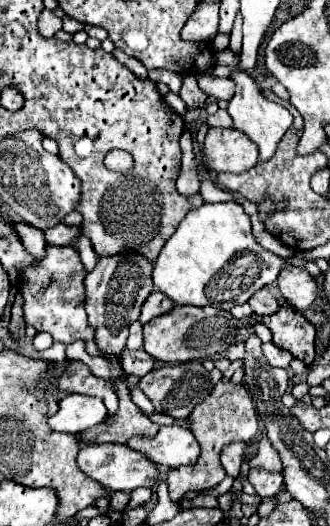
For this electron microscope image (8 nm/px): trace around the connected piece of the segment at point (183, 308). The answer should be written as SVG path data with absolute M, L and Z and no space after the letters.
M176 305L168 315L160 315L144 325L144 349L154 359L164 363L186 363L198 359L214 359L222 355L230 345L236 343L238 335L238 319L230 311L216 311L216 307L192 307L192 305Z

